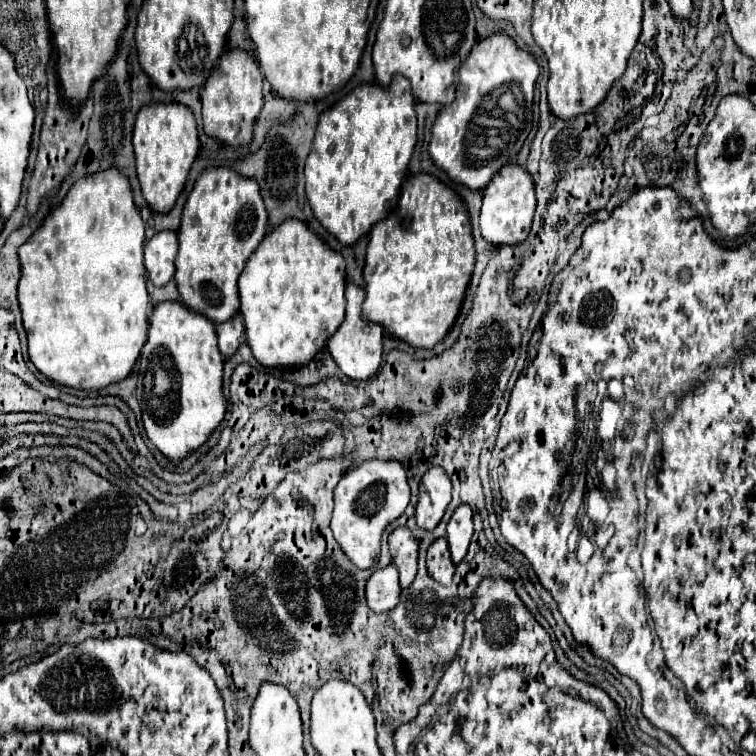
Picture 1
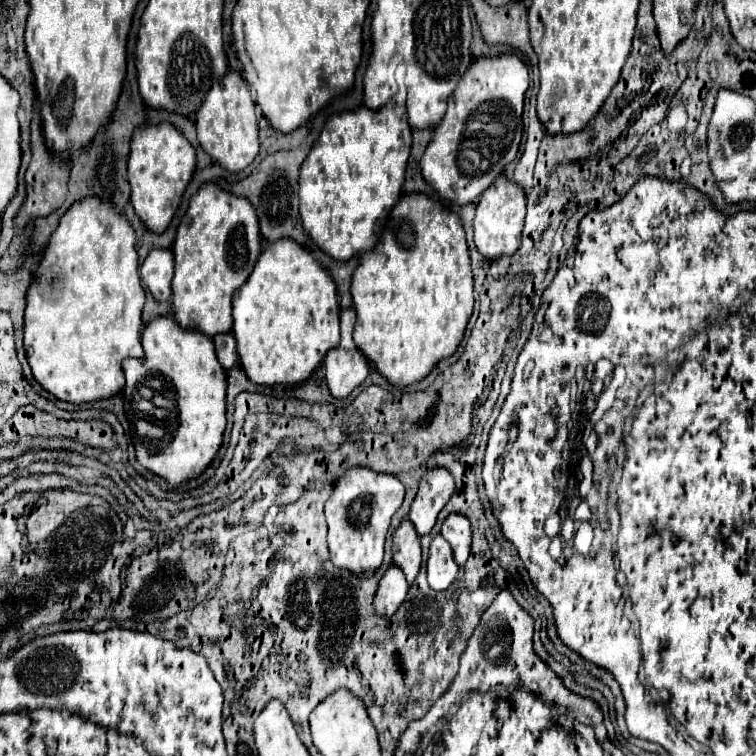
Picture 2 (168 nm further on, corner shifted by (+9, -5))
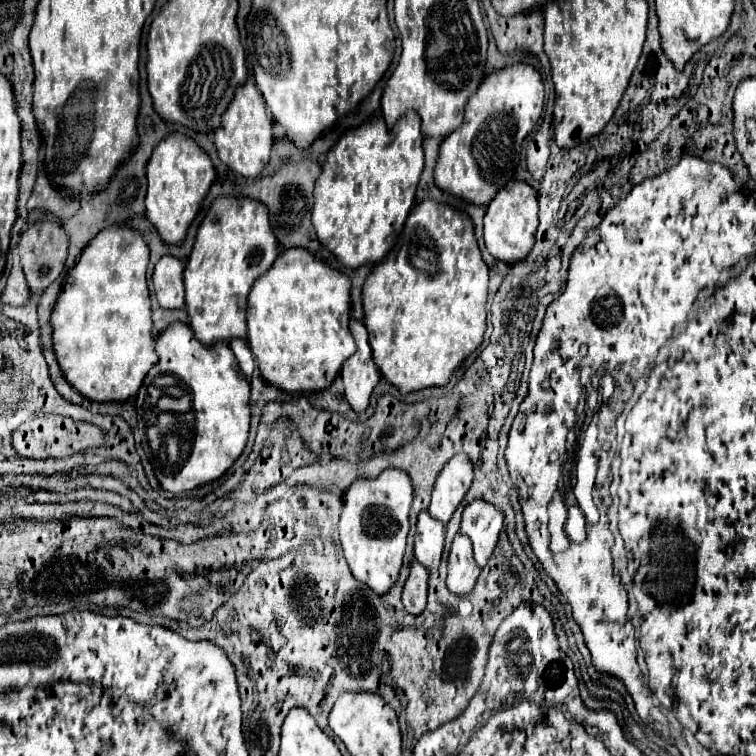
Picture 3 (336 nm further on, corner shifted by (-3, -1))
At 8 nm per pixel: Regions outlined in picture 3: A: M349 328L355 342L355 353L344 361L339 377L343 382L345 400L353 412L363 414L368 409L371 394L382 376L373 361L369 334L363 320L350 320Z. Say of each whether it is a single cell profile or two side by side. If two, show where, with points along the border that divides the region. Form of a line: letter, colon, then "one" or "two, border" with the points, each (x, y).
A: one

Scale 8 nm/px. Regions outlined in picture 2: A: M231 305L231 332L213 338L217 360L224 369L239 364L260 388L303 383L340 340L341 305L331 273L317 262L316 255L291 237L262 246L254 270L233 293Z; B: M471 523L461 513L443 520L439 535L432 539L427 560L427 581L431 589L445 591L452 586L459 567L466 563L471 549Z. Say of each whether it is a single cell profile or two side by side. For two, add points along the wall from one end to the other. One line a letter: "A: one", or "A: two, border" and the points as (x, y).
A: two, border (231, 331), (236, 343), (239, 363)
B: two, border (439, 535), (448, 543), (454, 561), (459, 566)

